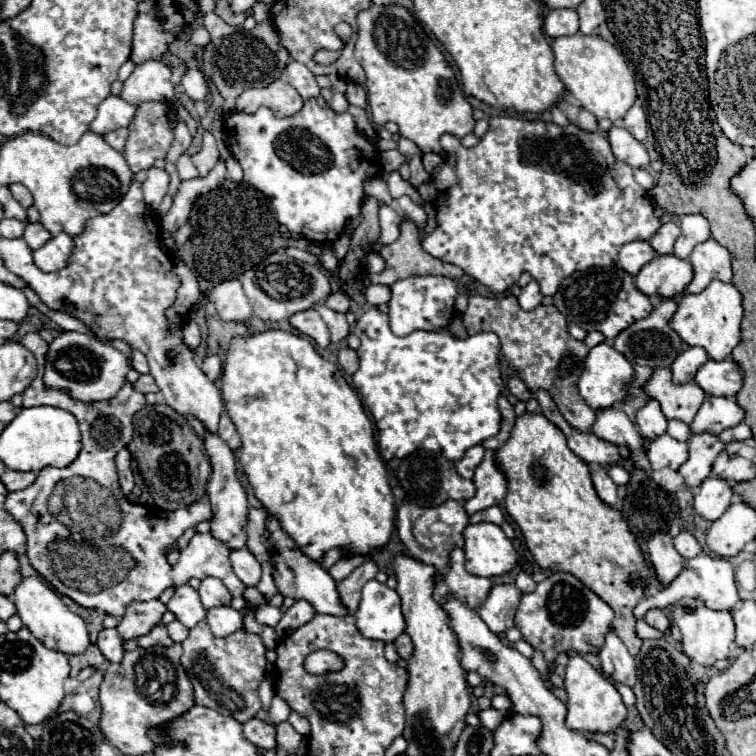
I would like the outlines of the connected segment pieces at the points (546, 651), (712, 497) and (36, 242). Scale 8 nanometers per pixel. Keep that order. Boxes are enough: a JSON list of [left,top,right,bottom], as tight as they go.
[[515,573,613,671],[693,475,733,521],[23,223,51,249]]

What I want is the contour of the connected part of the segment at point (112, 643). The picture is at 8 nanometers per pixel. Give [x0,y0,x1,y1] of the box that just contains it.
[97,629,125,663]

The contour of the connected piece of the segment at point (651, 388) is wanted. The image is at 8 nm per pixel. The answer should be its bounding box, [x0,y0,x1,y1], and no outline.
[647,369,707,423]

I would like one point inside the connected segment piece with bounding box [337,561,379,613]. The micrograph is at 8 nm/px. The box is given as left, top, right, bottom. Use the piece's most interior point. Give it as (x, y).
(350, 587)

